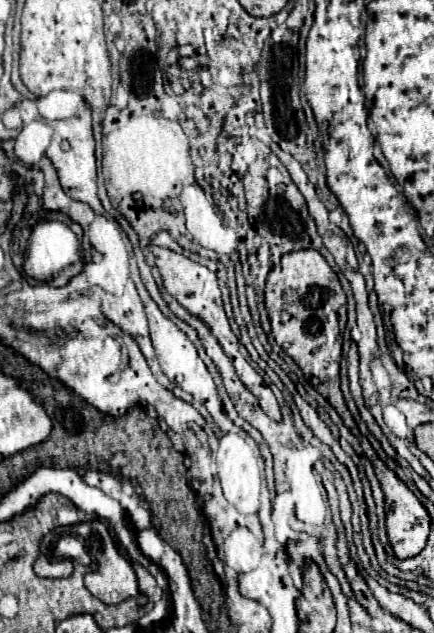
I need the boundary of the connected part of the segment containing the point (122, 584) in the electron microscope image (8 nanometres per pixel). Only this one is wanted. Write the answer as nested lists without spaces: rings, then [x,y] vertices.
[[[100,519],[72,525],[72,527],[70,527],[70,533],[84,539],[84,547],[88,549],[90,557],[96,561],[96,569],[92,569],[92,571],[88,571],[88,573],[84,575],[86,589],[88,589],[94,597],[98,597],[100,601],[104,601],[104,603],[108,603],[108,605],[116,605],[116,603],[122,603],[122,601],[128,599],[128,597],[140,595],[140,591],[138,591],[138,581],[136,581],[136,573],[134,573],[134,567],[132,567],[130,559],[120,553],[120,549],[118,549],[118,545],[114,543],[114,539],[112,539],[108,527],[106,527]]]

